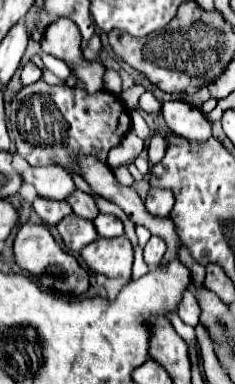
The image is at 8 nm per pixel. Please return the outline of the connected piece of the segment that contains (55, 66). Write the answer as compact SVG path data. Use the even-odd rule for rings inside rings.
M42 53L40 57L42 57L44 65L46 65L56 77L60 77L62 81L66 81L66 79L72 75L72 73L70 73L70 67L68 67L64 61L60 61L60 59L52 57L52 55L46 55L46 53Z

